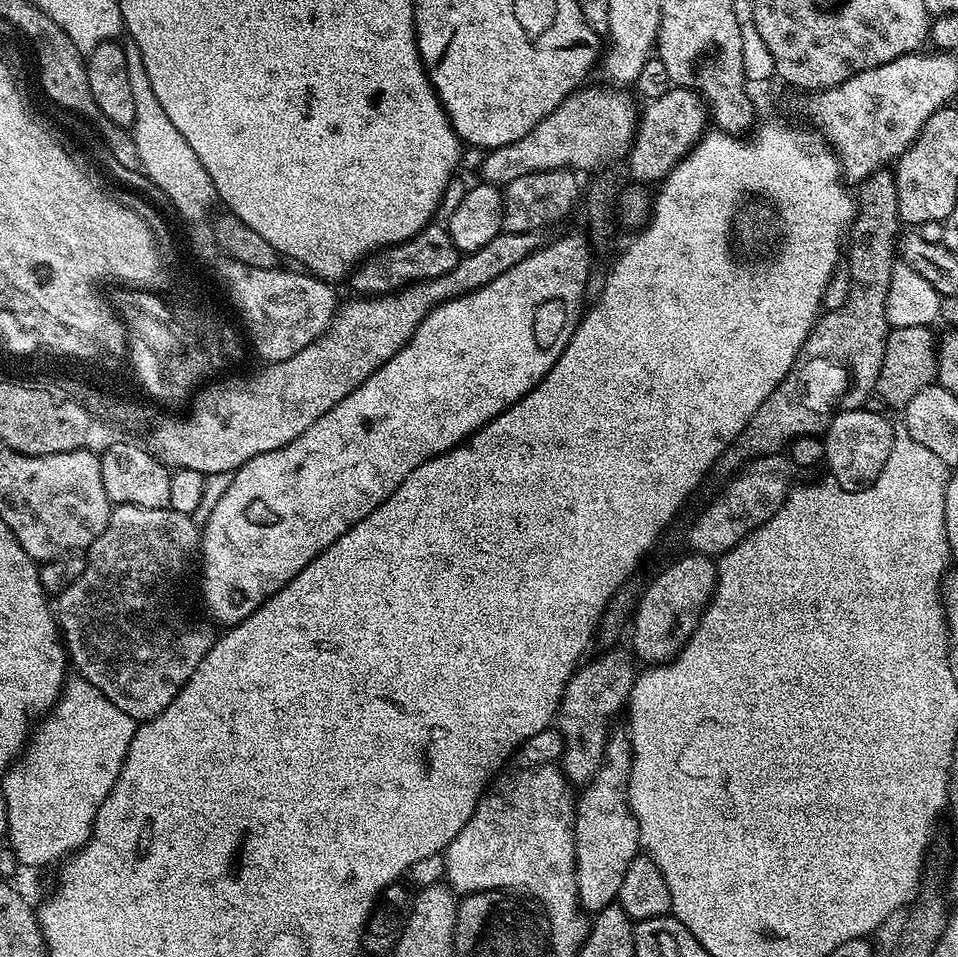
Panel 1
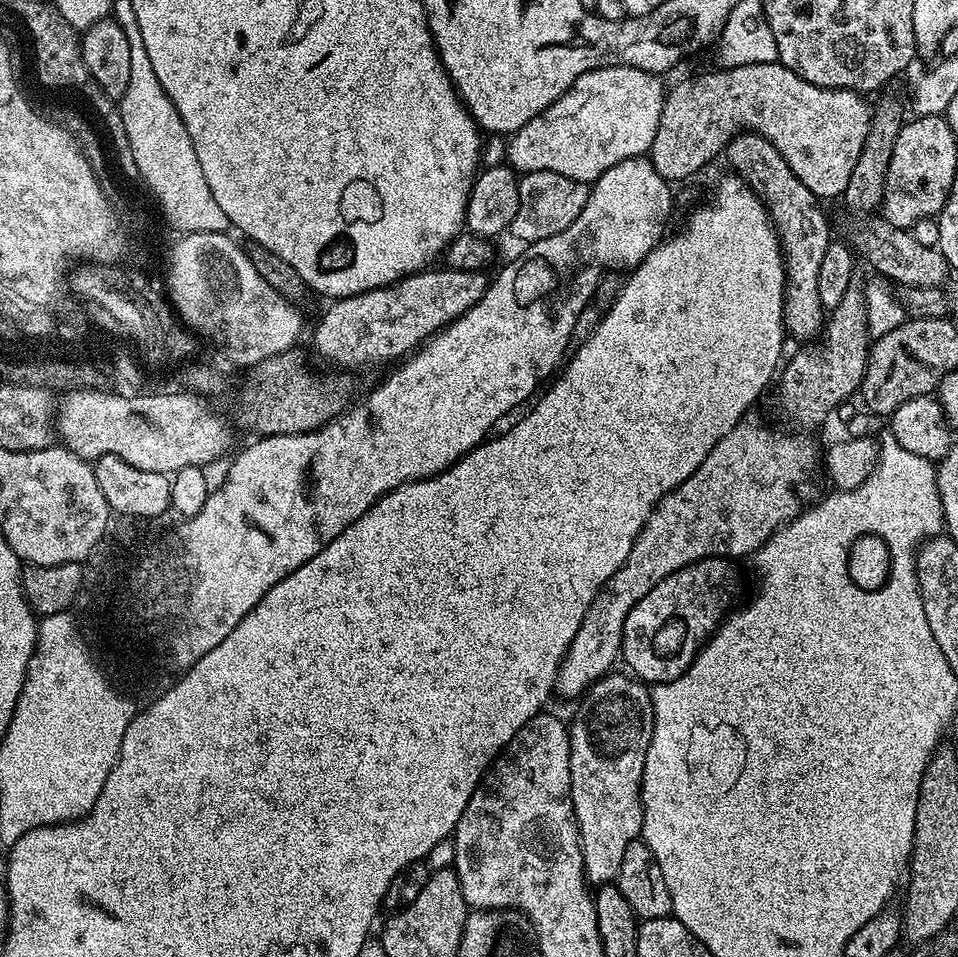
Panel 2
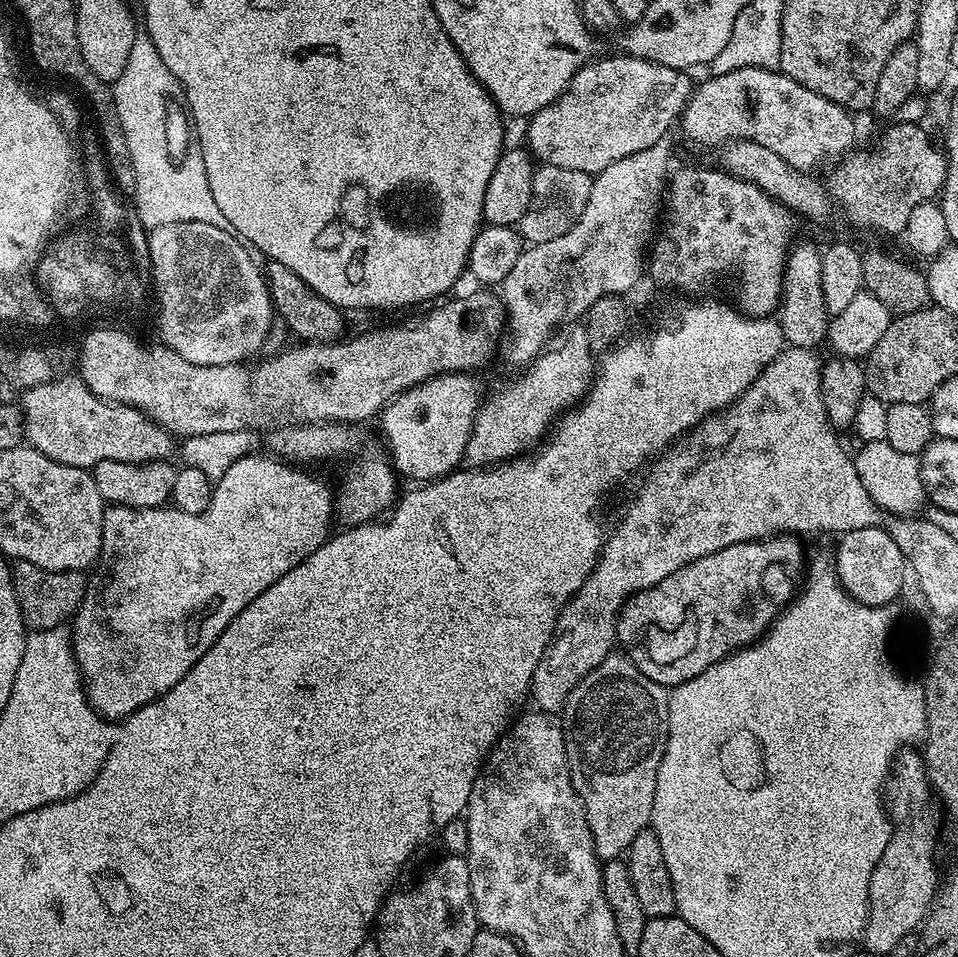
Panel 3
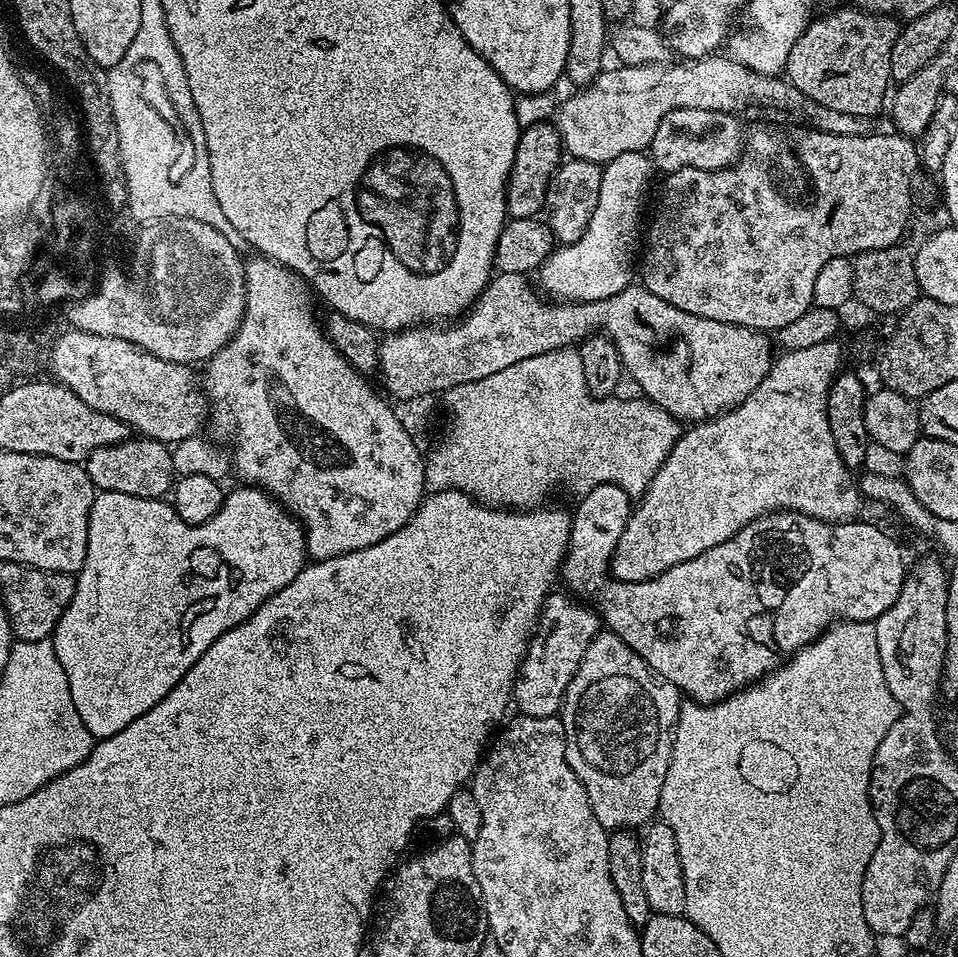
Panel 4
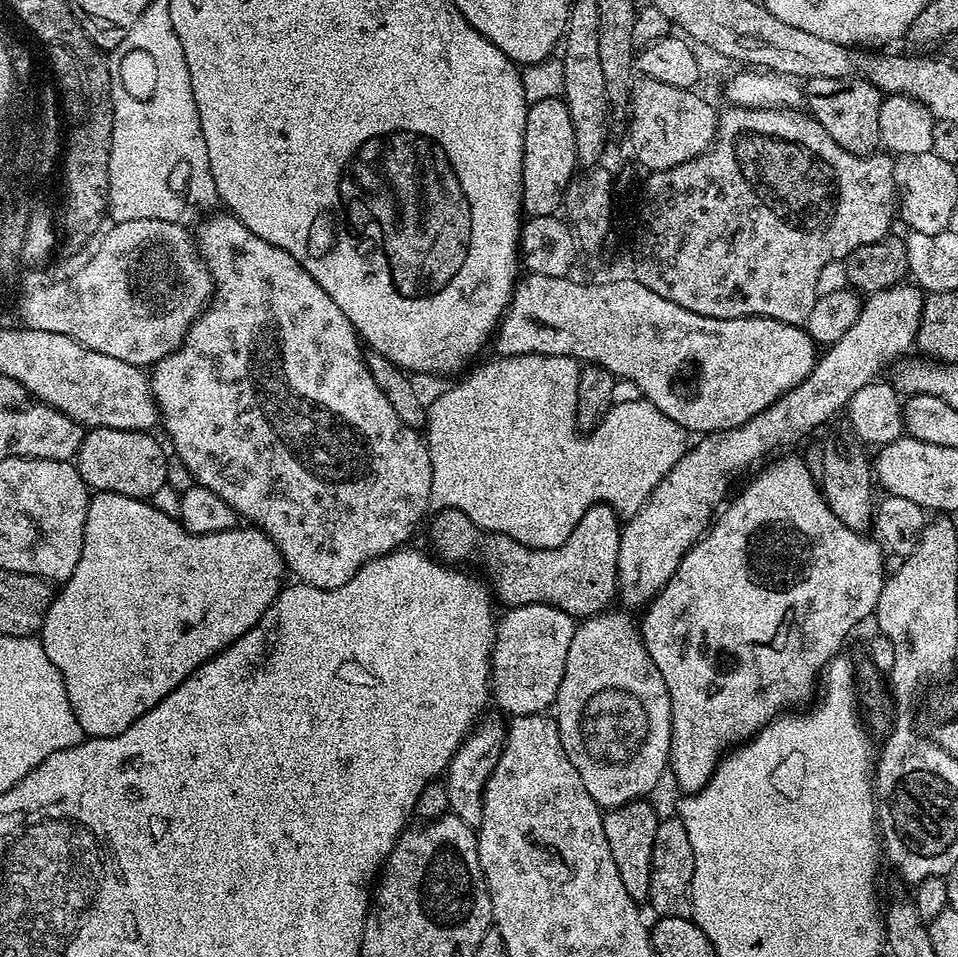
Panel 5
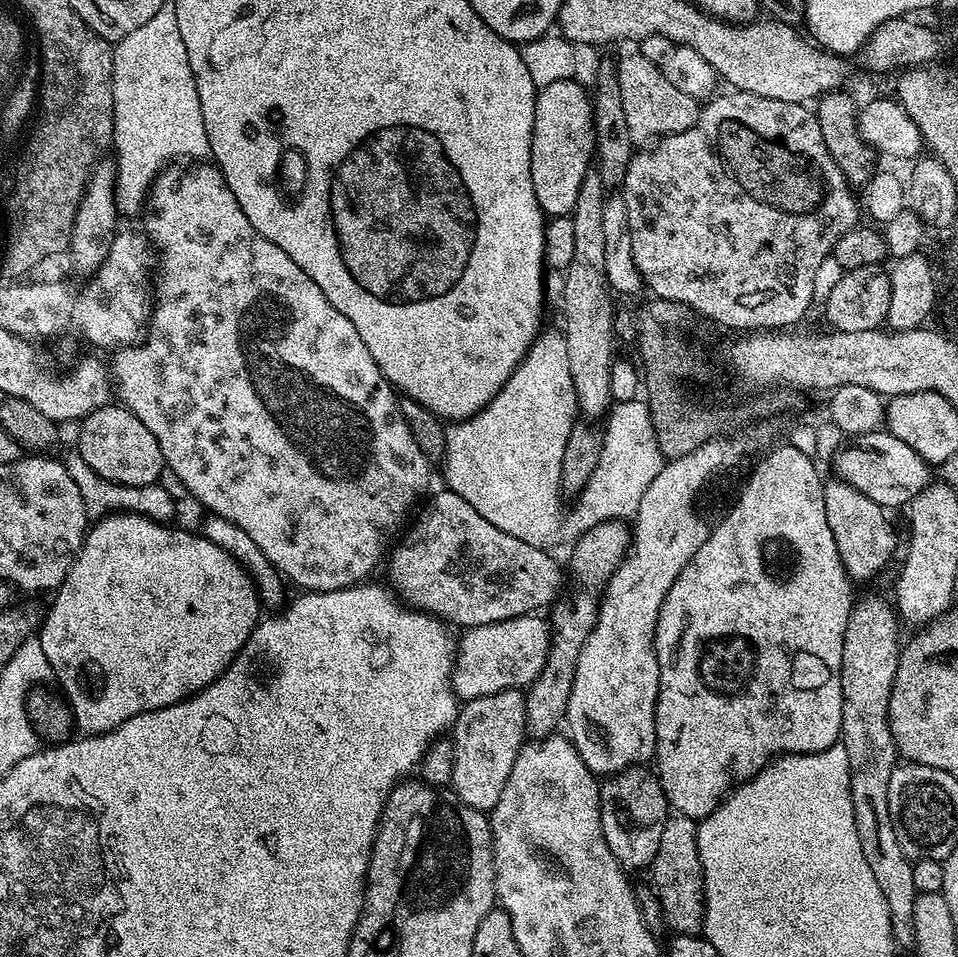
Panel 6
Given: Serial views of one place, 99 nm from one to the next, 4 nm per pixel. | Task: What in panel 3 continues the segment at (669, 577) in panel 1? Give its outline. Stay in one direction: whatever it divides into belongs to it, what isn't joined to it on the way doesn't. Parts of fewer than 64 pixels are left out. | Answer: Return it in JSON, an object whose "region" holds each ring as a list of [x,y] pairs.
{"region":[[[781,534],[769,536],[766,540],[751,540],[750,542],[738,542],[734,546],[726,546],[726,550],[714,550],[714,554],[706,554],[706,558],[698,558],[694,562],[682,566],[682,570],[674,570],[674,574],[670,574],[670,578],[662,578],[662,582],[634,594],[624,603],[616,627],[616,638],[623,655],[631,660],[637,670],[646,674],[646,678],[665,686],[675,686],[686,682],[690,678],[698,678],[698,674],[702,674],[702,670],[714,666],[719,660],[736,651],[737,648],[745,648],[748,644],[756,643],[772,627],[773,620],[792,603],[798,592],[798,581],[805,575],[806,556],[804,560],[804,548],[796,540],[799,539],[795,535]]]}

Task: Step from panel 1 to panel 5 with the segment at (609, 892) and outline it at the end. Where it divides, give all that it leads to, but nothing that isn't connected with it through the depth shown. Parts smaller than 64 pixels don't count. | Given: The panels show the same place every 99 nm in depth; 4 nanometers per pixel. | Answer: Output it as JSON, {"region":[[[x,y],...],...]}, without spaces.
{"region":[[[605,610],[599,612],[597,616],[589,616],[577,623],[576,633],[570,642],[570,650],[566,654],[566,670],[562,674],[562,686],[558,686],[554,719],[560,731],[562,746],[566,750],[566,758],[570,758],[574,770],[578,770],[578,778],[582,778],[582,786],[586,786],[590,798],[594,798],[594,802],[601,810],[621,808],[622,805],[628,804],[632,800],[651,797],[651,792],[659,786],[660,779],[666,776],[670,768],[668,755],[672,749],[672,711],[666,682],[662,682],[662,674],[658,670],[658,666],[654,666],[654,658],[650,658],[650,654],[646,650],[644,639],[640,636],[640,629],[635,619],[632,621],[624,612]]]}

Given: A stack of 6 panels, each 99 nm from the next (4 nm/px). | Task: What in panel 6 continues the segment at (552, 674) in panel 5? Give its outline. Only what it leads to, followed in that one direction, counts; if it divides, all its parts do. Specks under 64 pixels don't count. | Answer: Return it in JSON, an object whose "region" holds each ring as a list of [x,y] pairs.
{"region":[[[529,614],[526,616],[515,616],[502,622],[494,622],[486,626],[467,629],[464,636],[459,637],[454,648],[454,663],[452,666],[452,692],[457,701],[467,702],[479,696],[489,696],[509,690],[524,690],[533,684],[542,674],[548,657],[548,645],[550,643],[550,624],[543,615]]]}

